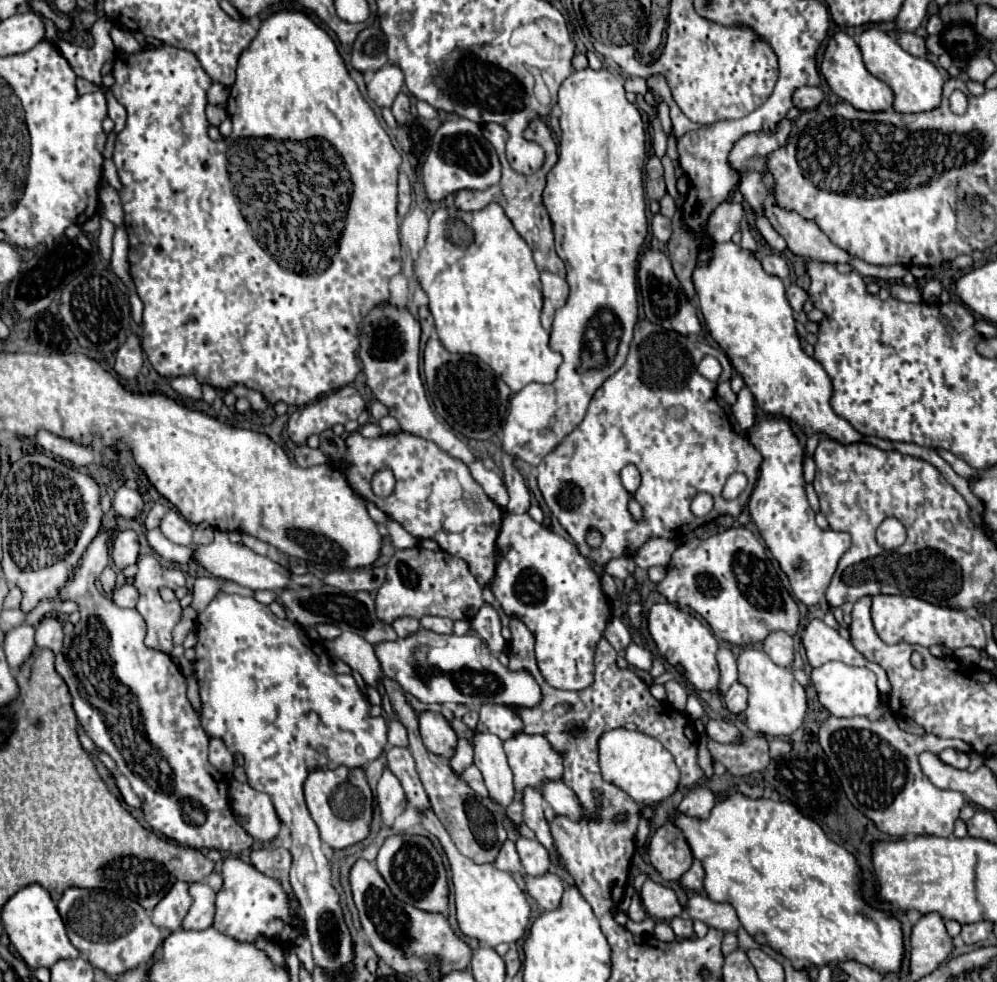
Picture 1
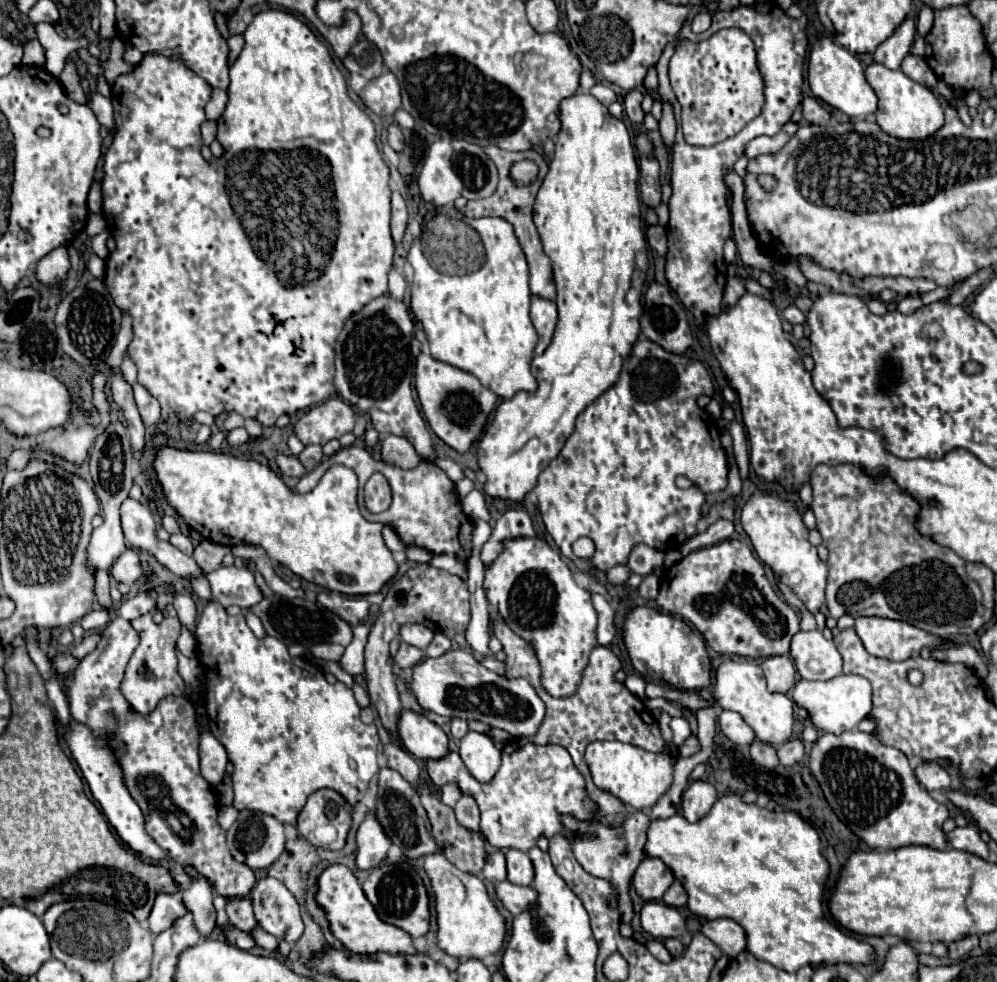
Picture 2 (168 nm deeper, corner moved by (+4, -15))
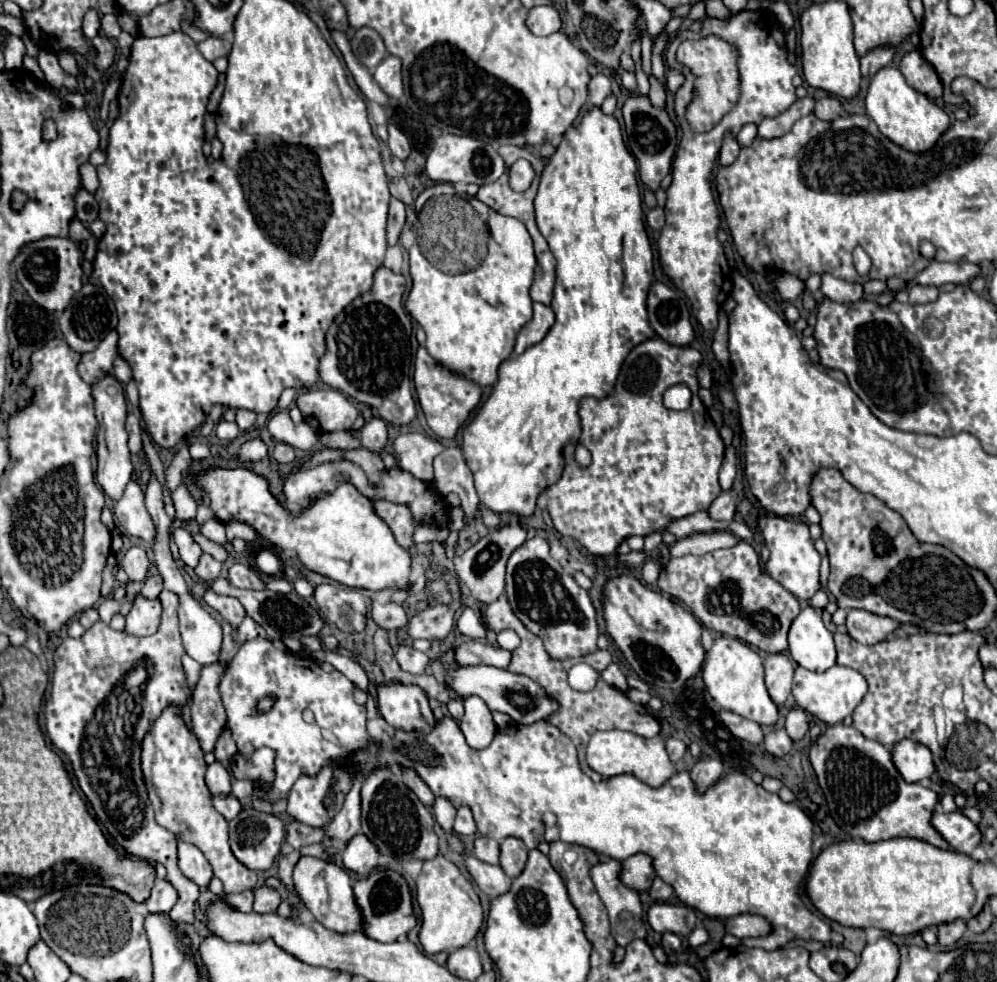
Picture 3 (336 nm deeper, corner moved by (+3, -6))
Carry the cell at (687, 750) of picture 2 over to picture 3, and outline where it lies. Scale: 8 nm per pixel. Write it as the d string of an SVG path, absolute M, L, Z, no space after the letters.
M670 737L666 743L668 743L668 749L666 749L666 751L668 751L668 757L670 757L672 763L676 763L676 761L684 755L686 745L684 745L680 739L676 739L676 737Z

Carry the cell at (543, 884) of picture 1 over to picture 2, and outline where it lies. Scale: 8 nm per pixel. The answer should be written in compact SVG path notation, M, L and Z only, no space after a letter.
M505 880L505 882L499 882L495 888L497 888L499 900L515 916L521 912L537 908L535 906L537 904L537 892L531 886L517 886L517 884L511 884L509 880Z

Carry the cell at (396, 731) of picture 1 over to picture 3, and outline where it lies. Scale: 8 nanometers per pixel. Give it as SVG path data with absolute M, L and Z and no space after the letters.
M404 769L404 771L402 771L402 781L404 781L404 785L406 785L410 791L416 793L416 797L418 797L428 809L434 805L434 795L432 795L432 791L430 791L428 785L416 775L416 771Z

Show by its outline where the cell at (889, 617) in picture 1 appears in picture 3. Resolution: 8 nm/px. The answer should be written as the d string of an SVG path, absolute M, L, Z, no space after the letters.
M850 609L846 617L846 629L852 639L862 645L874 645L884 641L892 631L898 629L898 623L888 617L872 615L864 609Z

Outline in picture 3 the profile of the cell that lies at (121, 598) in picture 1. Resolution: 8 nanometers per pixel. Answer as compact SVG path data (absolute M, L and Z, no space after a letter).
M150 575L146 581L144 581L144 587L142 587L142 595L146 599L156 599L160 595L160 591L164 589L164 581L160 575Z

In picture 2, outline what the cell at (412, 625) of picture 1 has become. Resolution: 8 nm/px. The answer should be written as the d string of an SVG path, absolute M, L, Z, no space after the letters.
M401 642L397 654L395 654L395 662L399 668L411 668L411 664L417 664L419 660L423 660L423 650L407 644L407 642Z

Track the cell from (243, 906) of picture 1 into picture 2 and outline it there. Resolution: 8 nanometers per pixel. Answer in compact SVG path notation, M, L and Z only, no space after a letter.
M229 898L227 900L227 918L233 928L247 932L247 934L251 934L251 930L259 928L259 922L255 920L251 898Z

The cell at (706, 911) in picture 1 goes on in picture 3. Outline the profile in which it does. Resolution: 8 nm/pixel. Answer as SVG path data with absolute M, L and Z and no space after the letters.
M736 915L726 921L726 931L736 937L766 937L772 925L760 915Z

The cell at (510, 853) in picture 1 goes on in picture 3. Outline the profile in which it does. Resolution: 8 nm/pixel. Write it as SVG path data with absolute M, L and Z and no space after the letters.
M478 837L478 839L474 841L474 855L476 855L480 861L498 865L500 845L498 845L498 841L494 841L494 839L490 839L490 837Z

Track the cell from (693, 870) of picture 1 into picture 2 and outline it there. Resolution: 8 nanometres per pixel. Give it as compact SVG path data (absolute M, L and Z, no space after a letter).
M675 880L673 886L667 890L667 894L663 896L663 902L669 906L675 906L675 908L687 904L687 890L683 888L683 884L679 880Z

